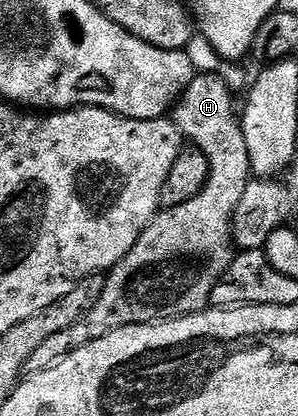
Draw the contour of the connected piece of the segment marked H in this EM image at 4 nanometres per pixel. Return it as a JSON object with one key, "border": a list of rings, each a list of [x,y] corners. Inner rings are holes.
{"border":[[[198,73],[188,83],[188,87],[182,92],[172,109],[172,120],[181,130],[183,138],[192,140],[193,148],[204,151],[208,159],[210,174],[208,183],[196,195],[196,199],[188,199],[188,203],[180,203],[171,209],[163,208],[152,223],[136,239],[132,251],[120,259],[120,263],[109,270],[106,277],[104,295],[96,299],[96,307],[88,311],[68,331],[60,331],[60,335],[52,335],[40,346],[28,359],[25,367],[27,374],[39,373],[50,369],[56,363],[60,363],[72,351],[92,343],[96,339],[104,339],[117,329],[123,329],[129,325],[154,325],[158,321],[171,321],[174,317],[187,317],[193,313],[201,313],[210,305],[212,291],[216,291],[216,283],[222,278],[222,274],[228,271],[228,267],[234,262],[236,256],[236,244],[234,241],[234,216],[236,209],[240,207],[240,199],[244,199],[244,191],[252,179],[250,168],[250,156],[248,155],[248,143],[244,139],[242,130],[242,118],[239,106],[234,106],[235,90],[229,89],[220,79],[211,73]]]}

